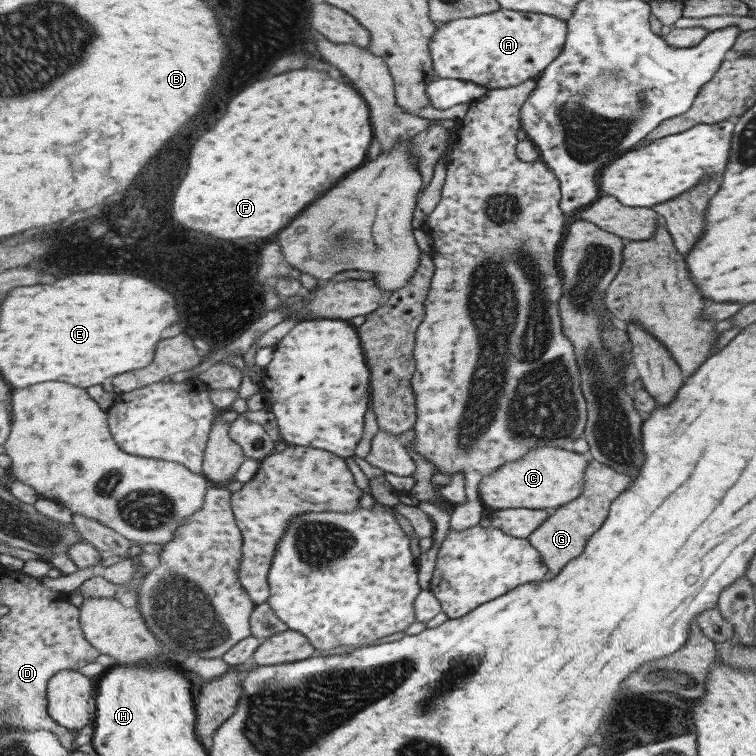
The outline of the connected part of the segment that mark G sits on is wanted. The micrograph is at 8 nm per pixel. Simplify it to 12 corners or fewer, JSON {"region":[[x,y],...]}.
{"region":[[589,456],[579,498],[528,538],[555,578],[631,477]]}

